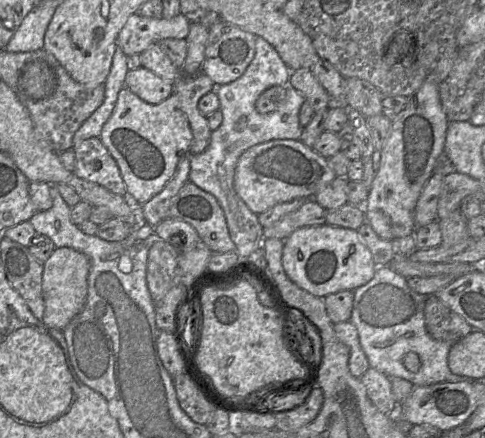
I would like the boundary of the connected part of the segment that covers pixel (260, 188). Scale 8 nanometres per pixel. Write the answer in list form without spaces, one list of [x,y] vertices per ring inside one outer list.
[[[279,139],[250,147],[238,159],[234,188],[255,214],[296,198],[314,198],[336,177],[328,160],[300,140]]]

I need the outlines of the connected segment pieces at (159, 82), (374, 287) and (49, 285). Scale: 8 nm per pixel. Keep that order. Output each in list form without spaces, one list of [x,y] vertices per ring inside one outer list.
[[[142,66],[128,70],[125,86],[149,104],[159,104],[173,93],[173,83]]]
[[[388,266],[377,267],[373,278],[354,290],[353,308],[349,321],[357,328],[359,341],[368,359],[369,366],[388,377],[399,377],[407,380],[414,386],[468,380],[454,375],[449,369],[448,353],[452,344],[433,339],[426,330],[424,306],[427,297],[413,291],[407,284],[407,278]]]
[[[70,247],[55,248],[43,263],[42,292],[45,310],[42,322],[47,327],[62,330],[83,309],[88,291],[89,270],[89,258]]]

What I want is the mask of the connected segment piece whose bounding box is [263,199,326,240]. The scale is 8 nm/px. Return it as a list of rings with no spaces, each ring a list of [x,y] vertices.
[[[309,199],[299,209],[286,214],[272,226],[263,228],[263,237],[285,240],[301,227],[326,224],[325,216],[326,210],[314,199]]]

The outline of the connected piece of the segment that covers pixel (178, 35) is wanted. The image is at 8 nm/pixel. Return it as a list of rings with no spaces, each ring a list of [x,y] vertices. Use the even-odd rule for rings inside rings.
[[[134,13],[119,32],[117,46],[126,56],[139,55],[162,39],[186,39],[190,23],[182,13],[170,19],[149,18]]]

